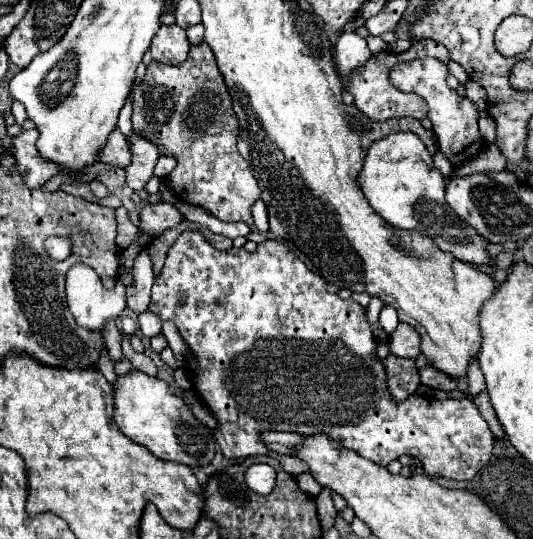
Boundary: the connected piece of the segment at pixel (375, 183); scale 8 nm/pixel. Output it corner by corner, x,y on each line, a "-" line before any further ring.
394,132
382,140
376,140
364,158
364,166
358,172
358,184
368,198
370,206
392,226
416,230
436,242
440,250
454,254
456,258
472,264
494,264
494,258
486,254
488,242
462,222
444,200
446,182
434,168
432,156
424,142
414,132

